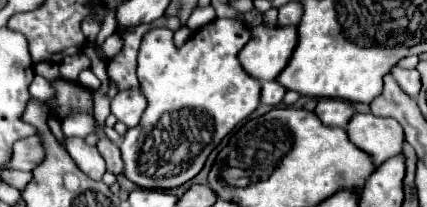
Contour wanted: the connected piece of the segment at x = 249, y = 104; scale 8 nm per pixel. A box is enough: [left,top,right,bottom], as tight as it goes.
[120,18,260,190]

